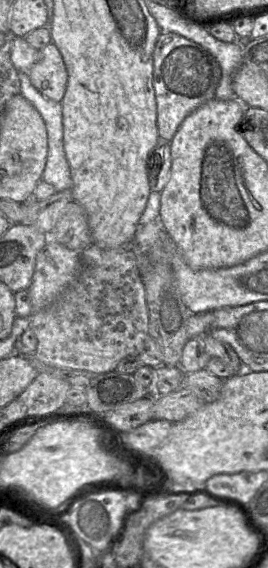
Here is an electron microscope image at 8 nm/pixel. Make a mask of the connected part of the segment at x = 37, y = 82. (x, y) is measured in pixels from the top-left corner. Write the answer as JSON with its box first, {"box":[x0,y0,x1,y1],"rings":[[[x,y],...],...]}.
{"box":[28,42,68,102],"rings":[[[53,42],[39,51],[38,59],[28,70],[31,84],[46,98],[61,102],[66,92],[68,73],[63,57]]]}

